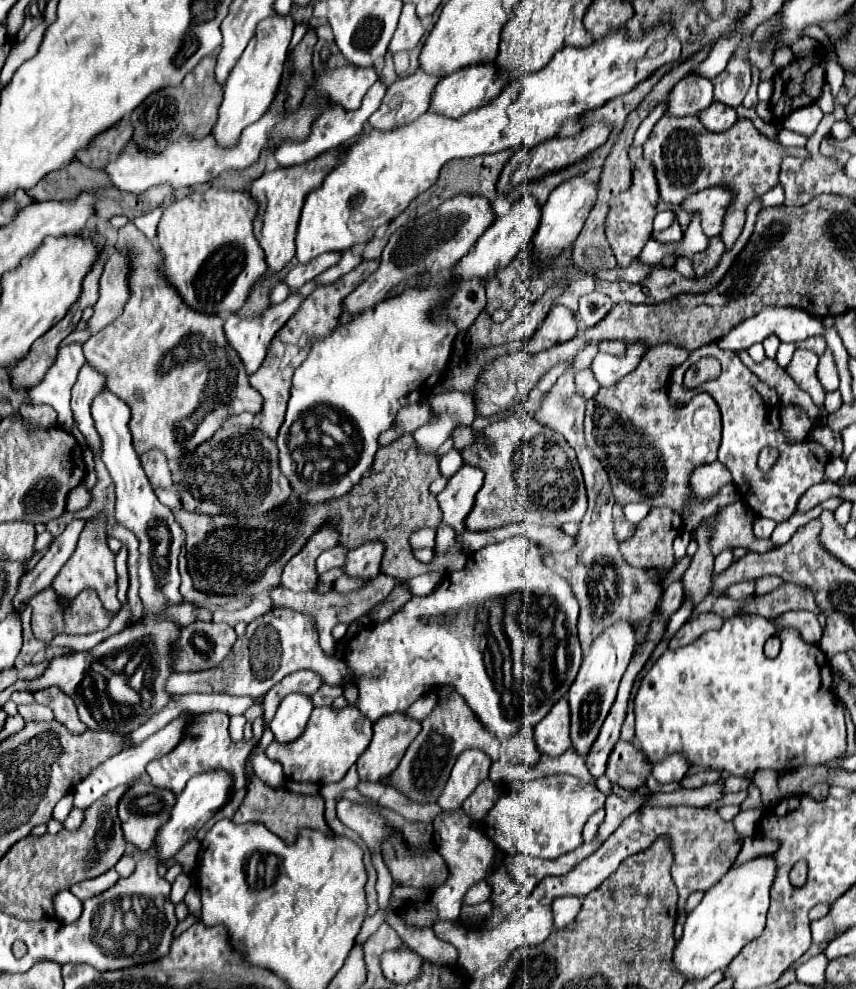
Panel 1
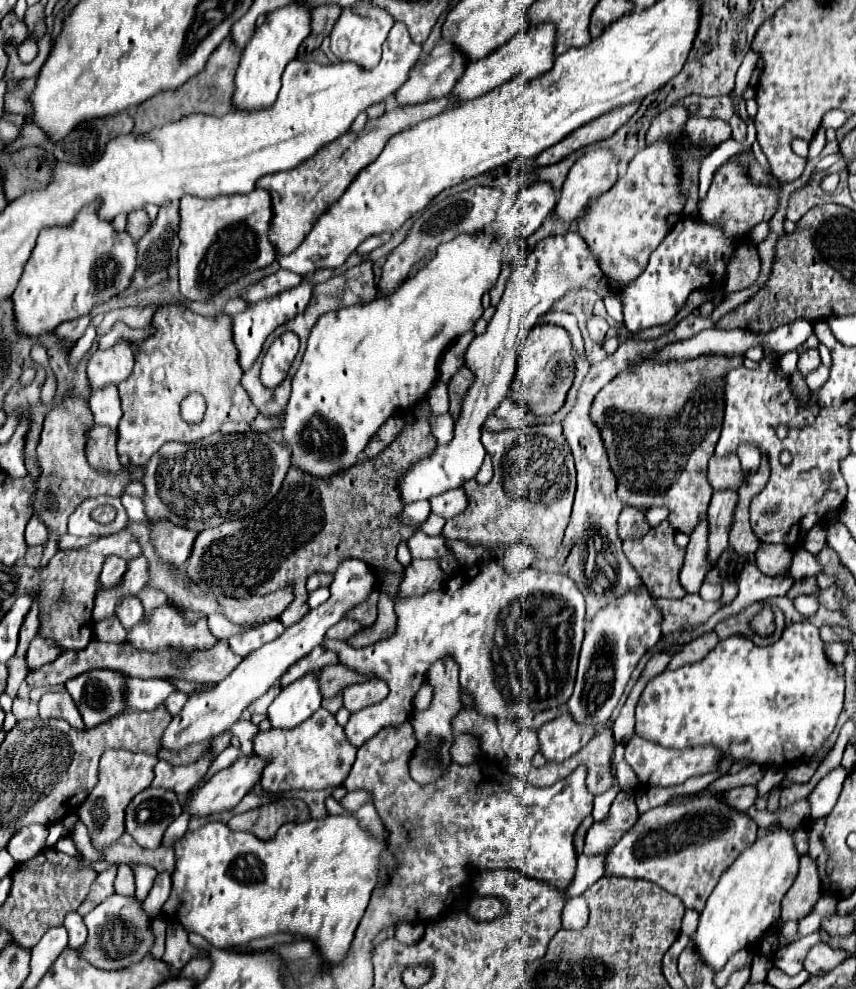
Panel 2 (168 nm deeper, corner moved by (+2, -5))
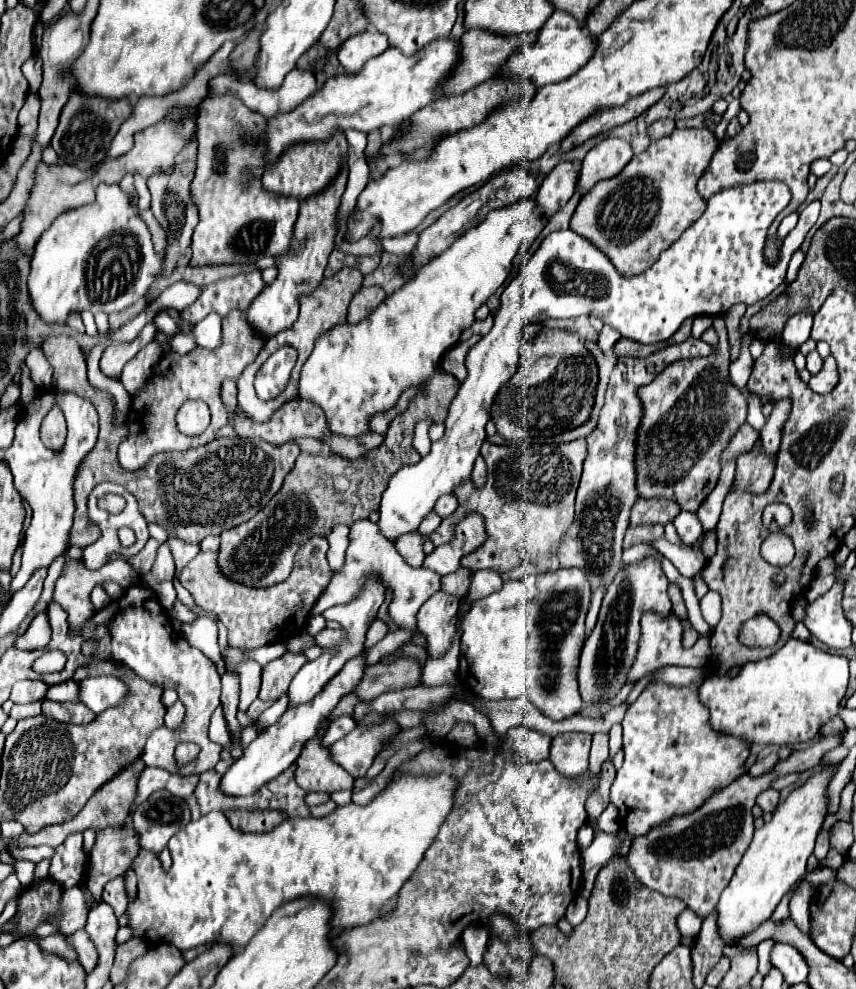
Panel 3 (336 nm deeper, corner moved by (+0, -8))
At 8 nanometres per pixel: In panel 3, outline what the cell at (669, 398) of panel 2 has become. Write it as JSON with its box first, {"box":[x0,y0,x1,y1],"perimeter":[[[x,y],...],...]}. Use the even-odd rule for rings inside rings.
{"box":[637,316,747,512],"perimeter":[[[721,316],[713,318],[713,328],[721,330],[717,354],[675,362],[667,366],[651,384],[639,390],[645,412],[637,442],[637,492],[641,498],[667,498],[675,500],[687,512],[697,512],[719,480],[719,454],[723,448],[727,448],[731,436],[735,436],[739,426],[747,420],[747,400],[741,390],[729,382],[729,342],[725,322],[721,322]]]}

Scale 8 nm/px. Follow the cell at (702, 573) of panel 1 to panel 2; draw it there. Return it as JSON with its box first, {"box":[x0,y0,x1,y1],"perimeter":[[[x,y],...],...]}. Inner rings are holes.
{"box":[707,491,737,563],"perimeter":[[[715,491],[713,493],[713,501],[709,505],[709,549],[707,549],[707,559],[711,559],[711,563],[715,563],[719,559],[719,555],[723,553],[723,549],[727,549],[727,537],[731,531],[731,523],[733,523],[733,513],[737,507],[737,491]]]}

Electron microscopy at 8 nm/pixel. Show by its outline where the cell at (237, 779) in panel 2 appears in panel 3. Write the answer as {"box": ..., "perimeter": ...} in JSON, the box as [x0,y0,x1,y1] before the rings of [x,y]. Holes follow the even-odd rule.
{"box":[221,652,367,796],"perimeter":[[[361,652],[359,656],[355,656],[353,660],[349,660],[339,674],[335,674],[327,686],[323,688],[323,692],[319,692],[319,696],[315,696],[315,700],[307,702],[307,704],[299,704],[299,708],[289,708],[275,724],[271,724],[265,732],[261,732],[247,748],[241,760],[237,760],[229,772],[223,776],[221,780],[221,792],[231,794],[231,796],[251,796],[255,794],[263,784],[267,784],[269,780],[277,778],[283,770],[287,770],[301,754],[301,748],[305,746],[307,740],[311,740],[317,734],[317,728],[321,726],[323,720],[329,718],[329,714],[333,712],[333,708],[337,706],[337,702],[341,698],[345,698],[347,694],[351,694],[357,684],[361,682],[363,674],[365,674],[367,662],[365,662],[365,652]]]}

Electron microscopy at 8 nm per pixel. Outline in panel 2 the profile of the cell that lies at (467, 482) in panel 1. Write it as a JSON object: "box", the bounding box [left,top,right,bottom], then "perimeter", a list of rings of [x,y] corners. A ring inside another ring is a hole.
{"box":[429,487,469,519],"perimeter":[[[457,487],[457,489],[451,489],[449,493],[431,497],[429,503],[431,503],[431,513],[435,513],[443,519],[449,519],[449,517],[455,517],[457,513],[465,511],[465,505],[469,505],[469,497],[465,497],[465,489]]]}

